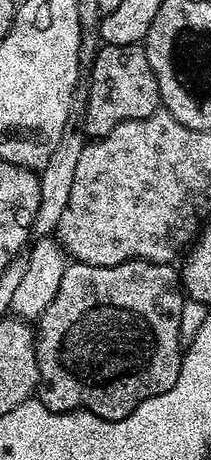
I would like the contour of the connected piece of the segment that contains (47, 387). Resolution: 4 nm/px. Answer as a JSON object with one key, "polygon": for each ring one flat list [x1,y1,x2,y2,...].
{"polygon":[[133,260,117,266,91,266,73,261,65,265,58,293,38,320,39,401,56,414,84,411,117,422,146,400,174,388,182,361,180,325,185,301,177,267,166,262]]}

